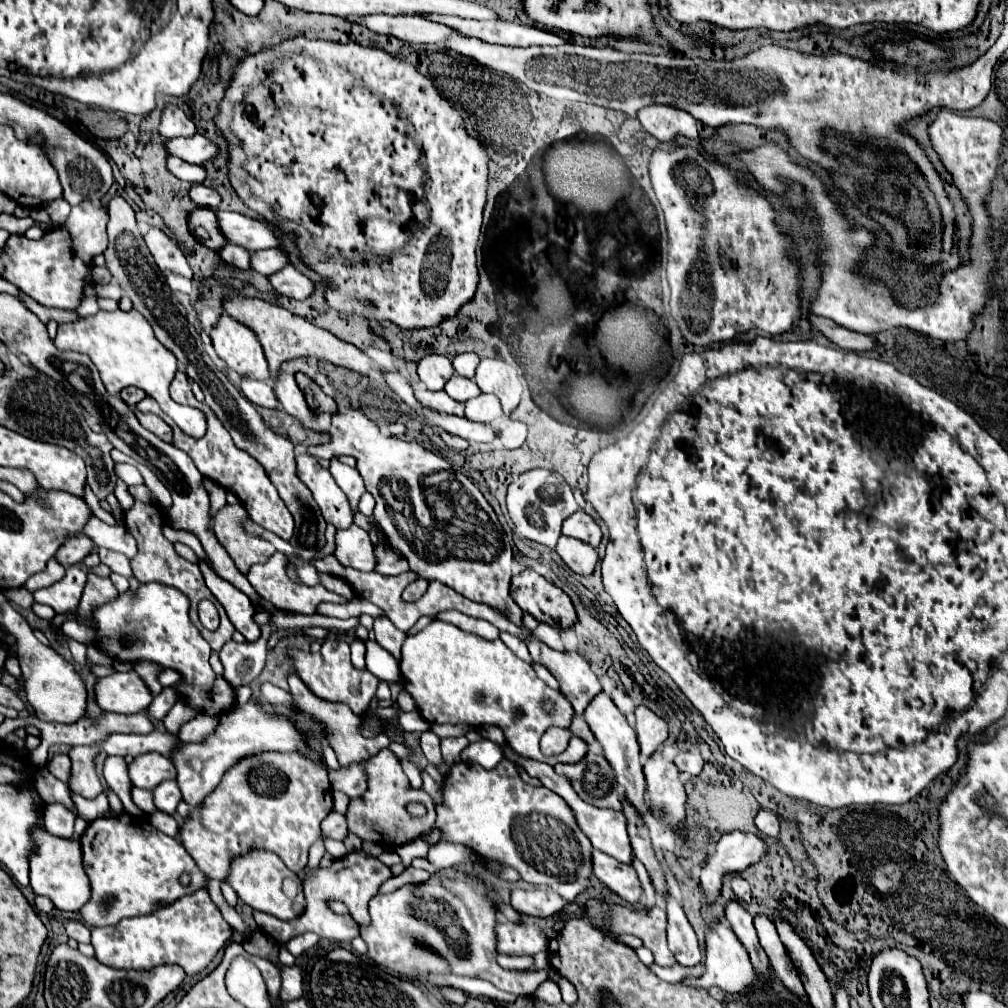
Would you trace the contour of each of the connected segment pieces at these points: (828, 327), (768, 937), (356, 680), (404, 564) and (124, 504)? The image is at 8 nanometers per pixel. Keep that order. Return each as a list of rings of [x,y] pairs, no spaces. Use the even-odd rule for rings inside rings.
[[[812,315],[812,317],[810,317],[810,323],[812,323],[814,327],[818,327],[818,329],[820,329],[830,341],[834,341],[838,347],[848,349],[848,351],[862,353],[862,351],[872,351],[872,349],[876,349],[876,345],[878,345],[872,335],[864,335],[864,333],[846,329],[846,327],[834,323],[832,319],[824,319],[824,317]]]
[[[758,915],[758,917],[754,919],[754,927],[756,927],[756,931],[758,931],[760,945],[764,947],[766,955],[768,955],[768,959],[770,959],[770,965],[772,965],[772,969],[776,971],[778,979],[784,983],[784,987],[786,987],[792,995],[796,995],[802,1003],[808,1003],[808,995],[806,995],[806,991],[804,991],[804,985],[802,985],[802,981],[800,981],[800,977],[798,977],[798,971],[796,971],[792,959],[790,959],[788,953],[786,953],[784,943],[780,941],[780,935],[776,933],[774,923],[772,923],[770,919],[766,919],[764,915]]]
[[[326,639],[322,645],[320,653],[300,653],[296,649],[290,651],[288,655],[294,665],[296,665],[296,675],[308,685],[308,689],[328,701],[340,701],[346,703],[356,715],[362,715],[364,711],[368,711],[370,701],[376,697],[376,689],[380,679],[376,675],[372,675],[366,669],[356,669],[350,661],[350,647],[344,641],[336,641],[336,639]]]
[[[372,529],[370,531],[370,539],[374,543],[376,549],[376,571],[384,573],[384,575],[400,575],[408,571],[408,561],[406,559],[396,559],[392,553],[392,549],[386,543],[385,535],[382,535],[380,529]]]
[[[118,479],[114,490],[114,495],[118,499],[123,511],[126,511],[134,504],[134,499],[128,492],[127,485]]]

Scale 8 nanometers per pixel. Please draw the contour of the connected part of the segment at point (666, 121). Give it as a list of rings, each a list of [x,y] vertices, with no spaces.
[[[648,105],[636,113],[642,127],[660,141],[668,141],[676,135],[698,141],[696,121],[690,113],[684,113],[672,105]]]

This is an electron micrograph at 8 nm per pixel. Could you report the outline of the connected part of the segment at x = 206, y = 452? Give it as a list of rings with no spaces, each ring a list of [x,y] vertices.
[[[176,371],[176,377],[174,377],[174,381],[172,381],[172,395],[178,395],[178,401],[190,401],[183,404],[192,405],[206,413],[206,419],[208,419],[206,435],[200,439],[195,439],[185,434],[164,411],[160,411],[158,403],[152,401],[152,397],[144,397],[136,407],[138,407],[140,411],[152,411],[152,413],[160,415],[172,428],[174,433],[172,445],[176,445],[178,449],[186,451],[186,453],[192,457],[192,461],[198,465],[198,471],[200,471],[204,477],[216,481],[218,485],[222,485],[222,487],[232,489],[232,491],[238,495],[238,499],[242,501],[244,509],[248,511],[248,515],[250,515],[250,519],[252,519],[254,523],[258,523],[260,527],[264,527],[264,529],[268,529],[268,531],[272,531],[272,533],[276,533],[276,535],[282,537],[284,541],[290,541],[294,533],[294,519],[292,519],[290,511],[286,509],[284,501],[280,501],[280,495],[276,493],[276,487],[270,483],[270,479],[268,479],[264,467],[262,467],[254,457],[250,457],[248,453],[244,453],[242,449],[236,447],[227,429],[223,425],[220,425],[220,421],[216,419],[214,412],[208,409],[208,405],[194,399],[194,395],[192,395],[192,391],[190,391],[188,377],[184,375],[184,371]]]

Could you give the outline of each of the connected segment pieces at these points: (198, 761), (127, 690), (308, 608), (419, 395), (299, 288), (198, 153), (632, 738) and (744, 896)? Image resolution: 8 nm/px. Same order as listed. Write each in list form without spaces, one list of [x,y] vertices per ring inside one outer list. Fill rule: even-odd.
[[[244,703],[234,707],[232,711],[220,717],[214,733],[206,735],[200,743],[182,743],[172,751],[172,761],[176,767],[176,781],[180,785],[182,797],[190,807],[198,807],[204,797],[218,785],[224,771],[230,769],[236,761],[246,755],[260,751],[292,751],[304,749],[304,737],[292,727],[292,723],[284,715],[264,715],[252,703]]]
[[[114,673],[102,677],[94,685],[94,699],[102,711],[142,713],[152,697],[138,673]]]
[[[274,553],[266,563],[262,565],[252,565],[250,573],[246,575],[250,585],[256,589],[256,593],[260,593],[260,597],[264,597],[264,601],[272,603],[274,607],[278,609],[286,609],[286,611],[296,611],[296,613],[304,613],[304,615],[312,615],[316,611],[316,607],[322,603],[322,601],[332,601],[332,603],[346,603],[346,599],[340,599],[340,595],[324,589],[322,585],[316,585],[316,587],[306,587],[306,585],[300,585],[296,581],[292,581],[288,577],[288,559],[284,553]]]
[[[408,371],[406,375],[408,383],[412,385],[412,391],[414,391],[414,397],[420,401],[420,405],[426,405],[428,409],[436,409],[438,413],[444,413],[444,415],[456,415],[456,417],[464,417],[464,405],[458,403],[458,401],[452,401],[444,391],[428,391],[422,381],[418,379],[418,375],[412,371]]]
[[[286,265],[284,269],[280,269],[280,273],[272,273],[268,281],[272,289],[282,297],[306,299],[314,291],[314,283],[308,277],[304,277],[300,271],[296,271],[292,265]]]
[[[202,135],[164,139],[164,147],[166,147],[168,155],[180,157],[194,165],[202,165],[204,161],[208,161],[210,157],[216,155],[216,145]]]
[[[598,693],[589,703],[586,711],[583,713],[585,721],[588,723],[596,741],[602,745],[604,749],[604,757],[608,759],[608,763],[612,765],[614,773],[616,773],[616,781],[624,787],[624,793],[628,797],[628,801],[640,811],[646,811],[646,803],[644,803],[644,793],[646,793],[646,781],[644,781],[644,773],[642,773],[642,765],[640,765],[640,749],[638,749],[638,739],[634,729],[628,725],[626,717],[620,713],[620,709],[612,703],[612,699],[606,693]]]
[[[734,875],[732,877],[732,891],[734,891],[734,897],[738,901],[750,903],[750,885],[740,875]]]

